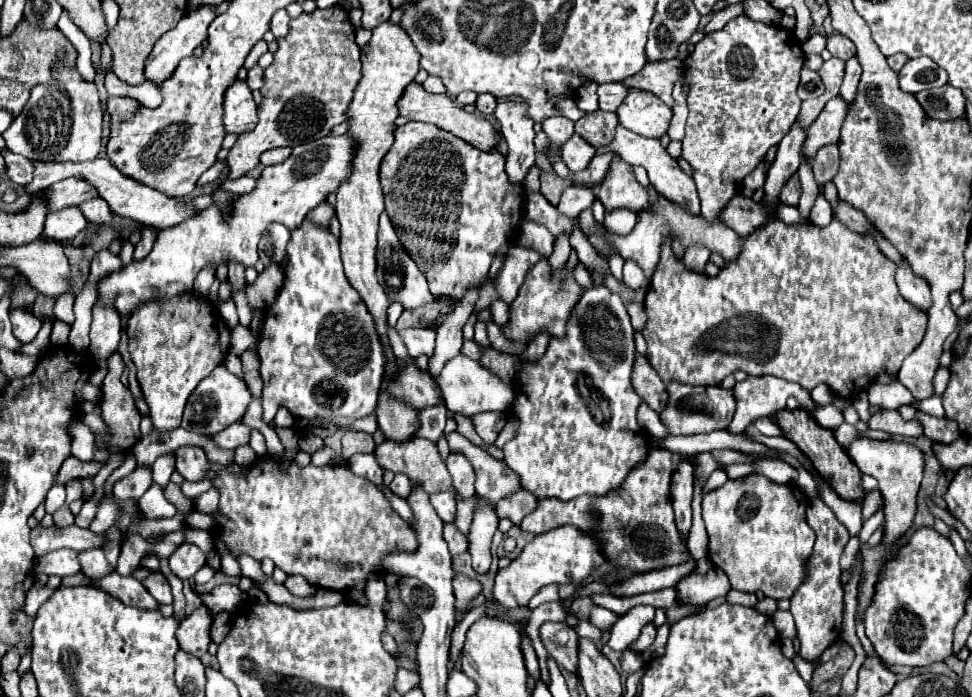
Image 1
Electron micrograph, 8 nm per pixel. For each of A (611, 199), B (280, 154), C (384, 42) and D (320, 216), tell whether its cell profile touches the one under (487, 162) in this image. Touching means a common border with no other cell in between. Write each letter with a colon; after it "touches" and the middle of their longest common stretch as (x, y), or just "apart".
A: apart
B: apart
C: touches (379, 170)
D: apart

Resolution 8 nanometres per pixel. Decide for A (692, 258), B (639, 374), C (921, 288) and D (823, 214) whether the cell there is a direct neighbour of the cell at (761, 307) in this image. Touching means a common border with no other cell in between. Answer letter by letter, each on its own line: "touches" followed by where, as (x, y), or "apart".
A: touches (690, 268)
B: touches (655, 370)
C: touches (903, 296)
D: touches (820, 226)

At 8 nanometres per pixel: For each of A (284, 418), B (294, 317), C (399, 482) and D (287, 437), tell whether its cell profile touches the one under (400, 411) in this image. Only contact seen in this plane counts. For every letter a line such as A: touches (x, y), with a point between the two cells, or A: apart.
A: apart
B: touches (378, 397)
C: apart
D: apart

